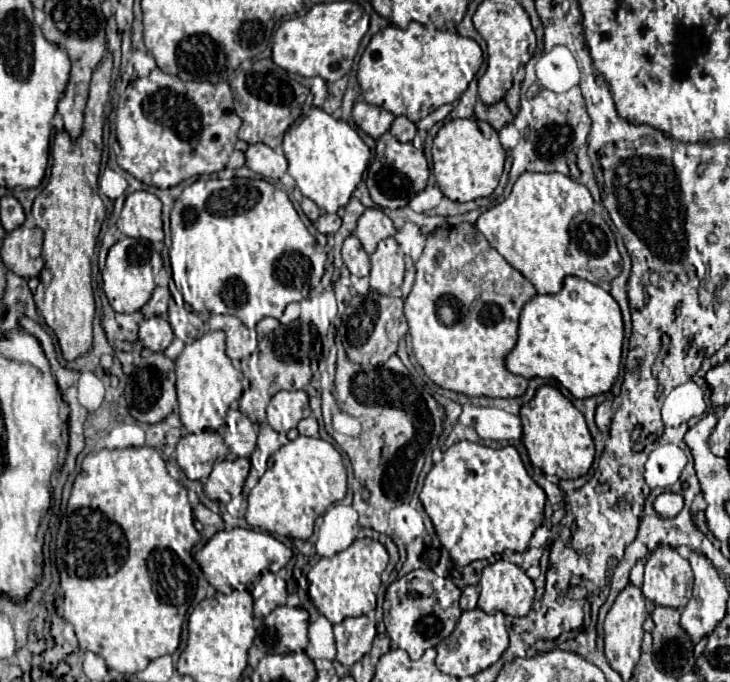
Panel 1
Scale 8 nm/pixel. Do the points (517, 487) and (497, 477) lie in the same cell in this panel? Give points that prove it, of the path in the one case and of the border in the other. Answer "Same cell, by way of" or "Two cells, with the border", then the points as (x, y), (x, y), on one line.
Same cell, by way of (506, 494)

